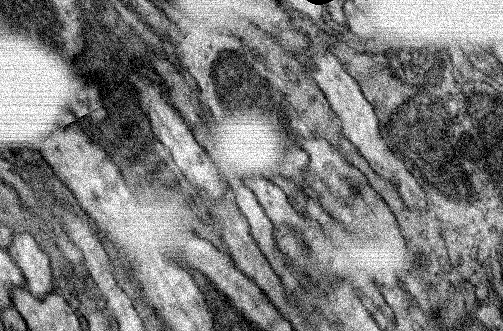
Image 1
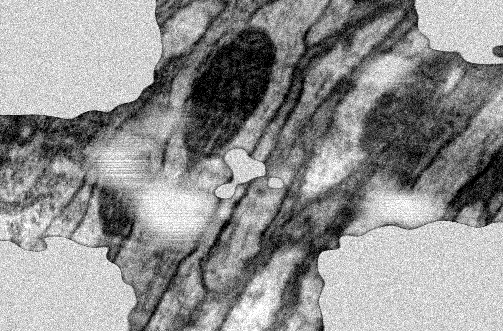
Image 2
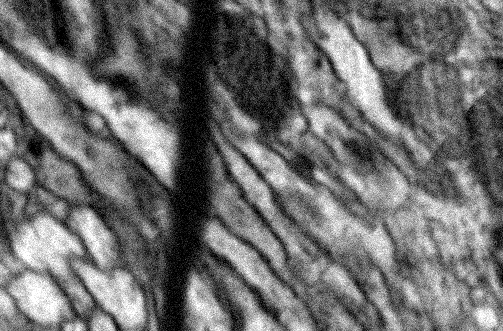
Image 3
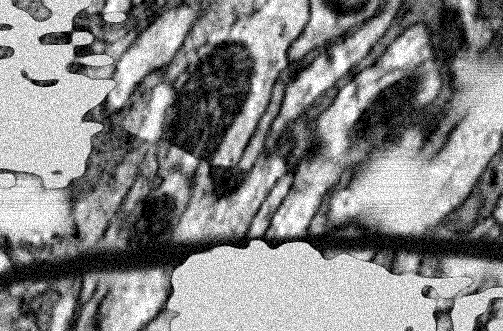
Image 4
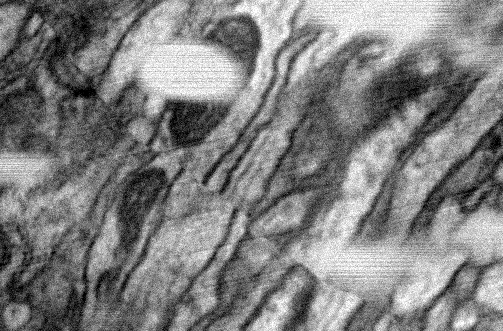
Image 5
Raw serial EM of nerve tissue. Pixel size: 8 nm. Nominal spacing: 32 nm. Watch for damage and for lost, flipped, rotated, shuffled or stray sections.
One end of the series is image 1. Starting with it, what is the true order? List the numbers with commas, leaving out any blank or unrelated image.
1, 3, 5, 4, 2

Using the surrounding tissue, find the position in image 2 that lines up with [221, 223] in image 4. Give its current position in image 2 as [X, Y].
[195, 183]

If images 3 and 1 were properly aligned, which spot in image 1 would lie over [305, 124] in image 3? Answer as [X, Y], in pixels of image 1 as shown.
[307, 160]

